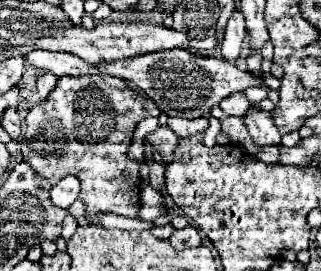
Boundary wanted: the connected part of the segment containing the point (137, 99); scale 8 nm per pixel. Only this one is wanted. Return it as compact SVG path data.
M82 75L82 89L64 89L64 77L60 77L56 89L44 101L40 101L38 105L28 109L26 129L24 129L24 135L20 139L22 157L24 157L24 161L28 161L34 167L34 171L38 175L46 177L52 185L56 185L66 175L76 175L80 179L80 199L84 201L84 207L86 207L84 217L90 217L94 213L114 213L114 215L122 215L122 217L138 217L138 211L140 211L140 163L128 157L128 147L132 143L132 135L134 135L136 125L142 119L152 117L152 115L160 115L160 109L156 107L156 103L152 99L146 99L146 97L138 95L136 91L132 91L122 79L116 79L116 77L110 77L110 75Z

